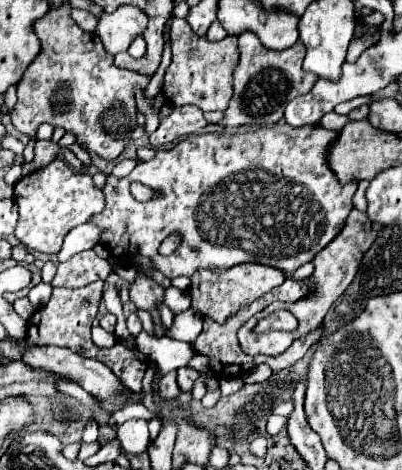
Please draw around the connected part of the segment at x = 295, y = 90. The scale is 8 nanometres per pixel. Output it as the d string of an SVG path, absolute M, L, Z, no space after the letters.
M251 32L237 36L239 40L239 64L233 72L233 96L223 112L219 126L271 126L283 118L283 110L289 100L305 94L313 88L317 76L303 70L305 48L301 42L287 50L269 50Z

